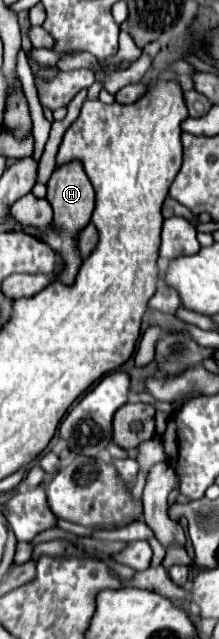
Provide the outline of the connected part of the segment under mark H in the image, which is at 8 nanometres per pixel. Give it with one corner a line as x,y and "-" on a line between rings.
68,161
60,167
54,169
50,181
46,183
48,187
48,195
46,199
50,201
50,205
54,207
54,225
56,225
56,231
48,231
46,229
46,237
44,241
56,251
62,255
62,259
66,261
64,263
64,271
60,273
60,279
64,283
72,283
74,281
74,275
80,267
80,255
76,253
76,233
86,227
90,223
90,217
92,217
92,211
94,211
94,187
88,179
88,175
84,173
84,167
80,161

